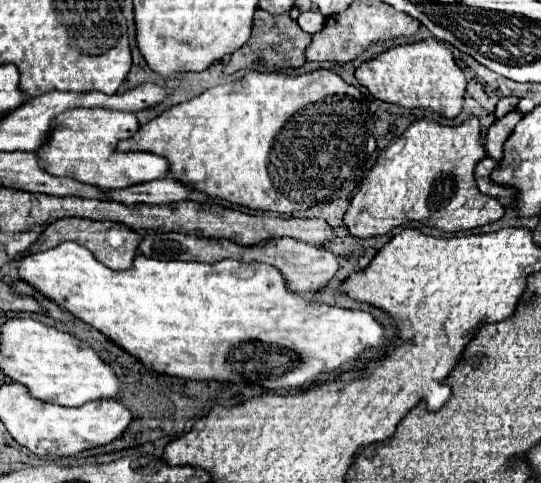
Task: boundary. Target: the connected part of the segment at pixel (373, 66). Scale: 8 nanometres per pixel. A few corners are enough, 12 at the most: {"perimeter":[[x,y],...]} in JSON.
{"perimeter":[[447,44],[393,46],[355,70],[375,98],[461,112],[465,76]]}

